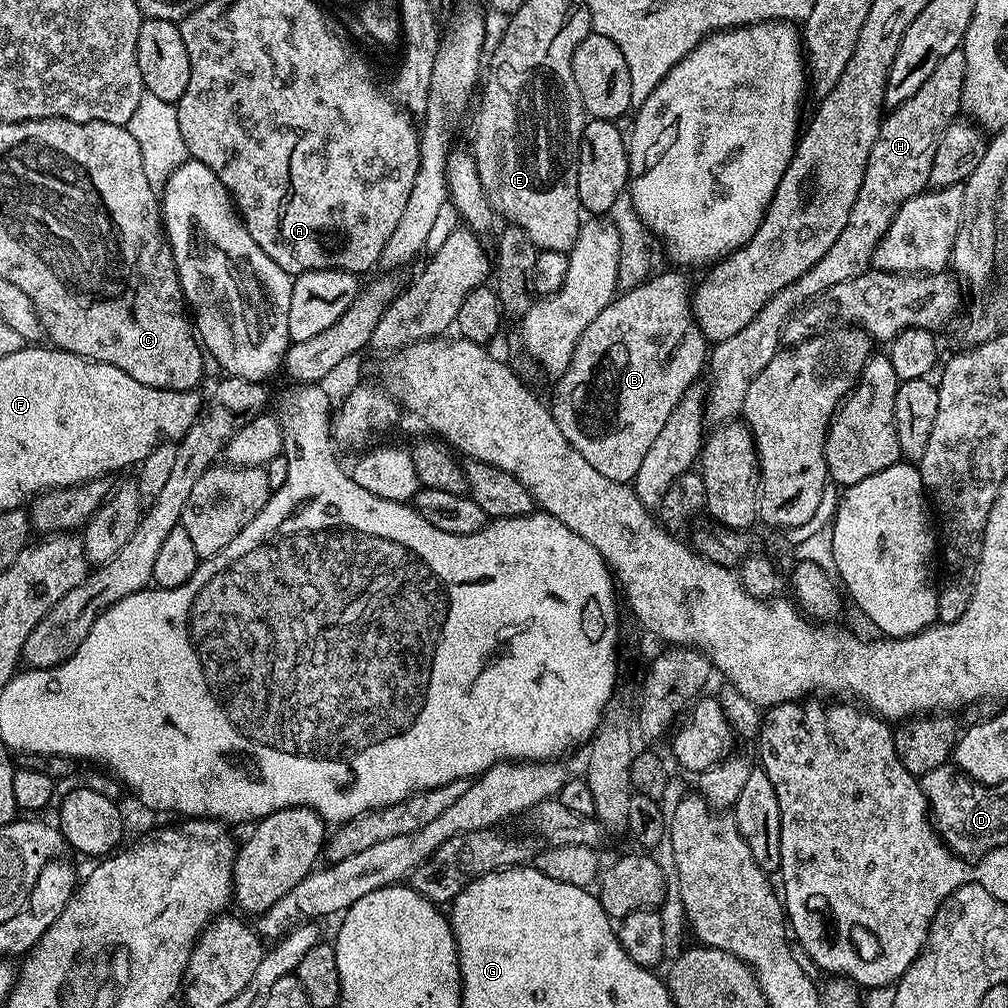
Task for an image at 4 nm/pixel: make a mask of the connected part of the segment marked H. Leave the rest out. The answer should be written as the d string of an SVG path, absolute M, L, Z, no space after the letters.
M963 47L950 50L950 54L946 54L946 58L942 58L942 62L938 62L938 66L934 66L934 74L930 74L930 78L926 78L926 82L922 82L922 90L918 90L918 94L914 94L914 98L910 98L891 109L881 119L878 138L874 142L874 150L870 150L870 162L866 162L866 174L862 178L858 198L854 198L850 218L846 218L846 226L842 229L842 234L838 234L838 240L800 278L782 290L778 290L778 294L774 294L774 298L770 298L762 306L762 310L758 310L758 314L748 326L738 330L738 334L734 334L734 338L721 340L711 349L710 372L712 368L712 381L706 384L706 416L711 423L713 420L713 425L719 426L725 422L735 421L743 413L746 390L750 390L750 382L754 382L754 378L763 370L766 362L770 362L770 358L774 358L780 351L782 347L781 332L794 313L803 309L813 298L823 295L828 288L834 287L838 282L846 282L847 279L868 271L878 242L886 234L890 222L894 222L894 214L898 214L898 210L907 200L914 198L929 187L930 166L934 162L934 150L938 146L938 138L947 124L953 123L961 111L960 99L962 98L965 74L966 58Z

